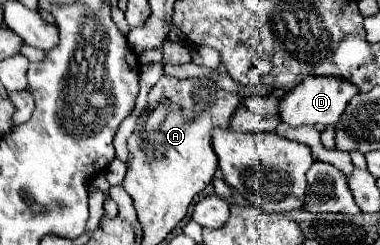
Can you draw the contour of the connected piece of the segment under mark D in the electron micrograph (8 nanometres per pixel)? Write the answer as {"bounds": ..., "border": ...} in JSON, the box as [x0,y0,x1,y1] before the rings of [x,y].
{"bounds":[279,75,357,127],"border":[[[307,75],[307,79],[303,79],[303,83],[299,83],[295,89],[291,89],[279,103],[279,113],[281,113],[281,121],[297,127],[297,125],[315,125],[315,123],[323,123],[323,125],[333,125],[337,123],[339,115],[345,111],[347,103],[351,101],[353,95],[357,95],[357,87],[355,83],[347,81],[347,79],[339,79],[339,77],[327,77],[327,75]]]}

